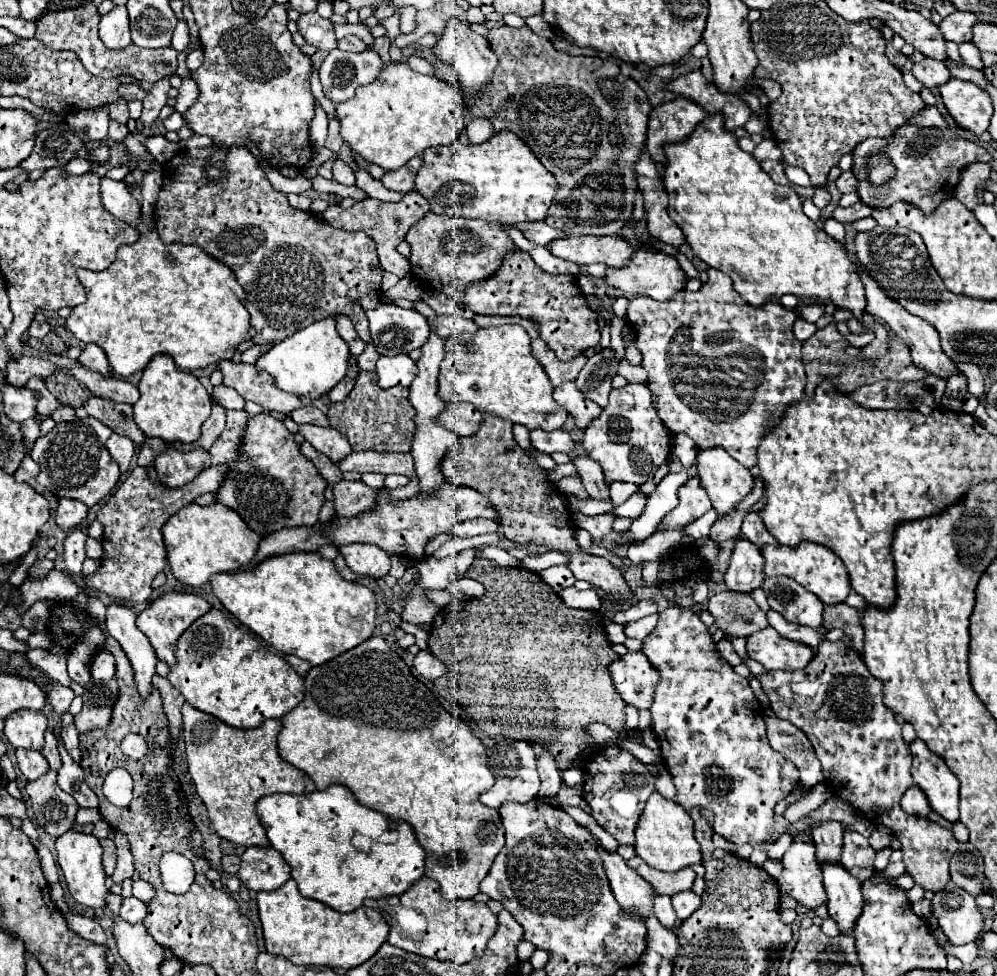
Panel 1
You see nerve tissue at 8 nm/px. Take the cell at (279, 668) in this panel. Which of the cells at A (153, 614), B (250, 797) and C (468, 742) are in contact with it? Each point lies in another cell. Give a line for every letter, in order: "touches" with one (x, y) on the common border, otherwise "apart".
A: touches (181, 635)
B: touches (227, 723)
C: touches (300, 701)

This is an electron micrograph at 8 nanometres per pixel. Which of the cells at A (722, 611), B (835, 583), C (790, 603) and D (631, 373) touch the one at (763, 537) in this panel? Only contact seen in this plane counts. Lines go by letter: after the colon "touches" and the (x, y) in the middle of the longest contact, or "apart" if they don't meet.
A: apart
B: touches (770, 545)
C: apart
D: apart

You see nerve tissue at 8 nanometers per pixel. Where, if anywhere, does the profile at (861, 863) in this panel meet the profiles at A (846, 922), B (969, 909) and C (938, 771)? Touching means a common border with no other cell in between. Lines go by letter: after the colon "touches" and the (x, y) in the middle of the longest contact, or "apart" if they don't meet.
A: touches (850, 873)
B: apart
C: apart

